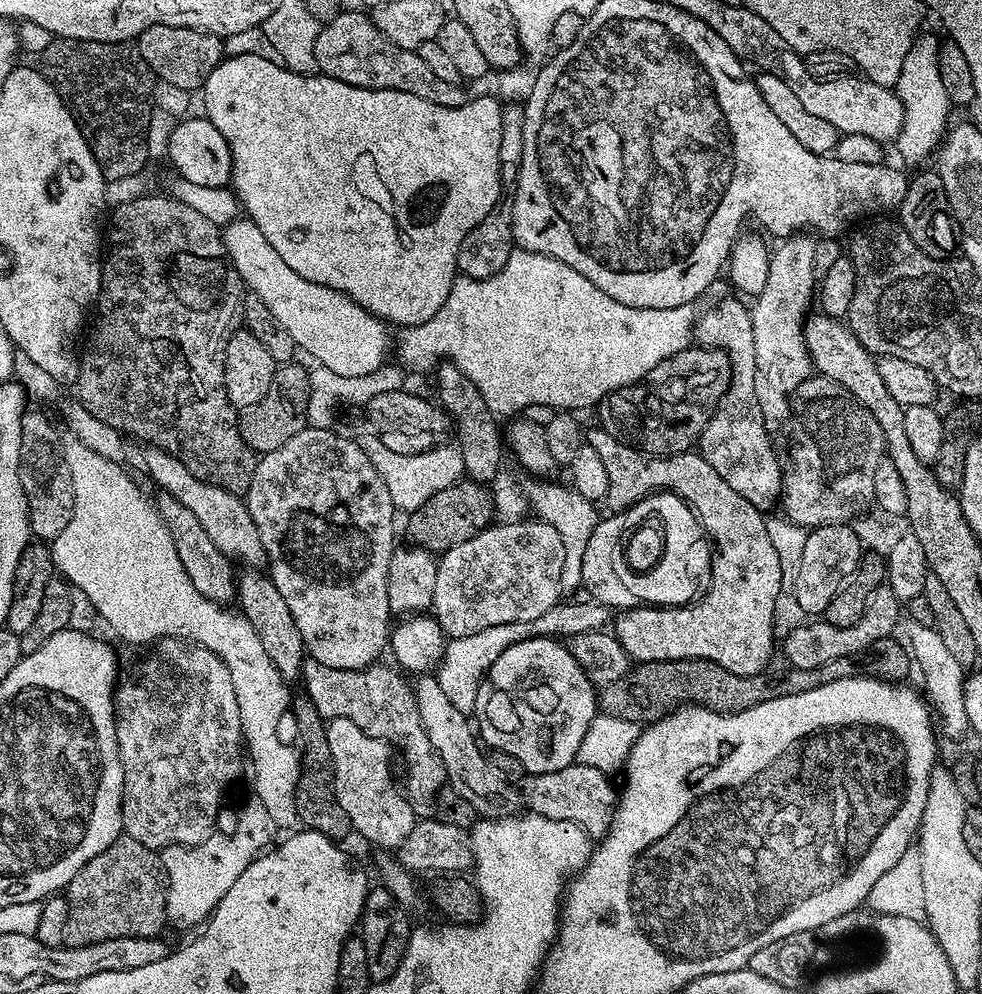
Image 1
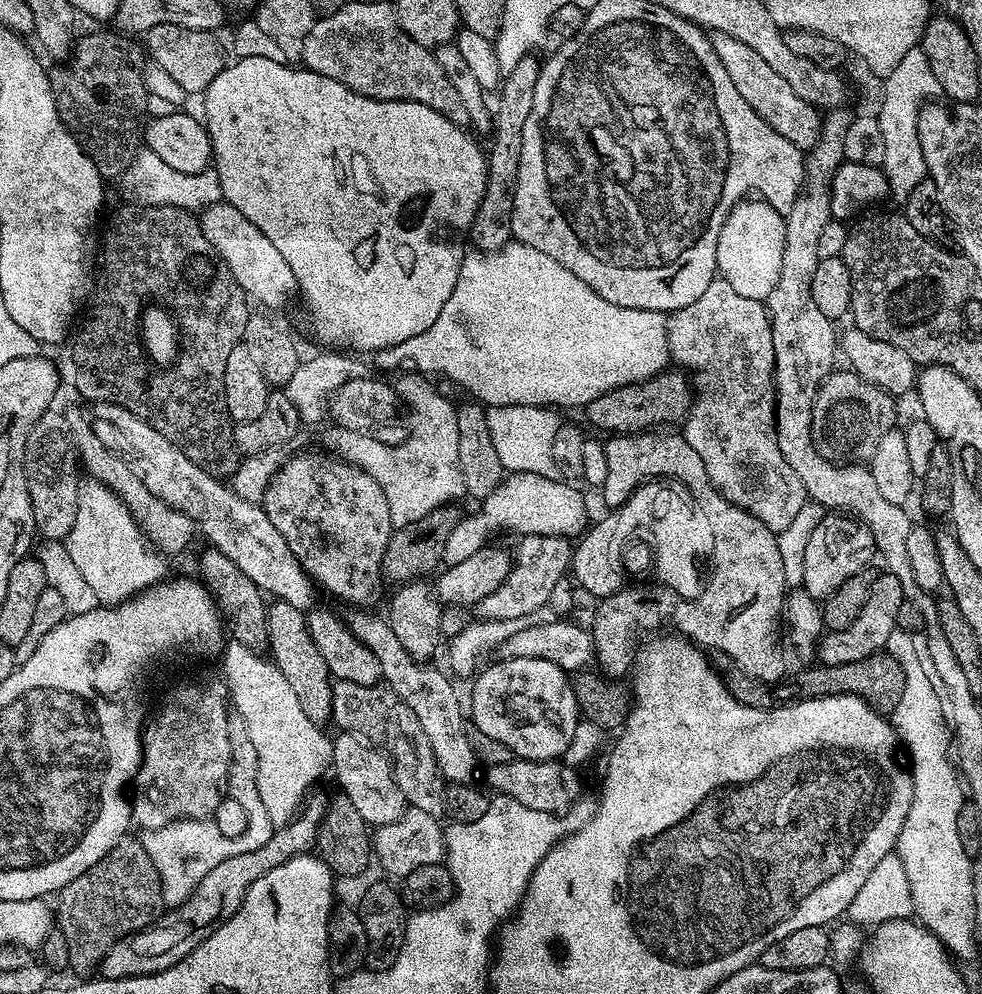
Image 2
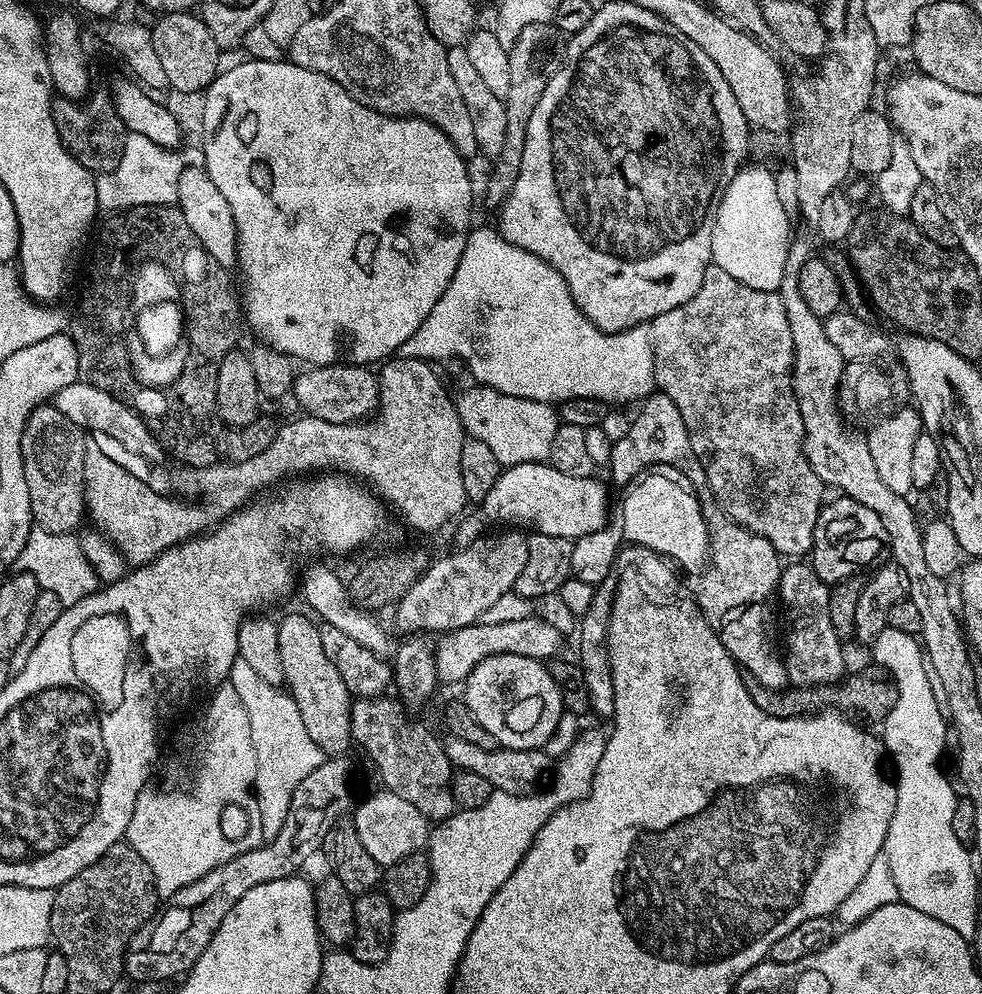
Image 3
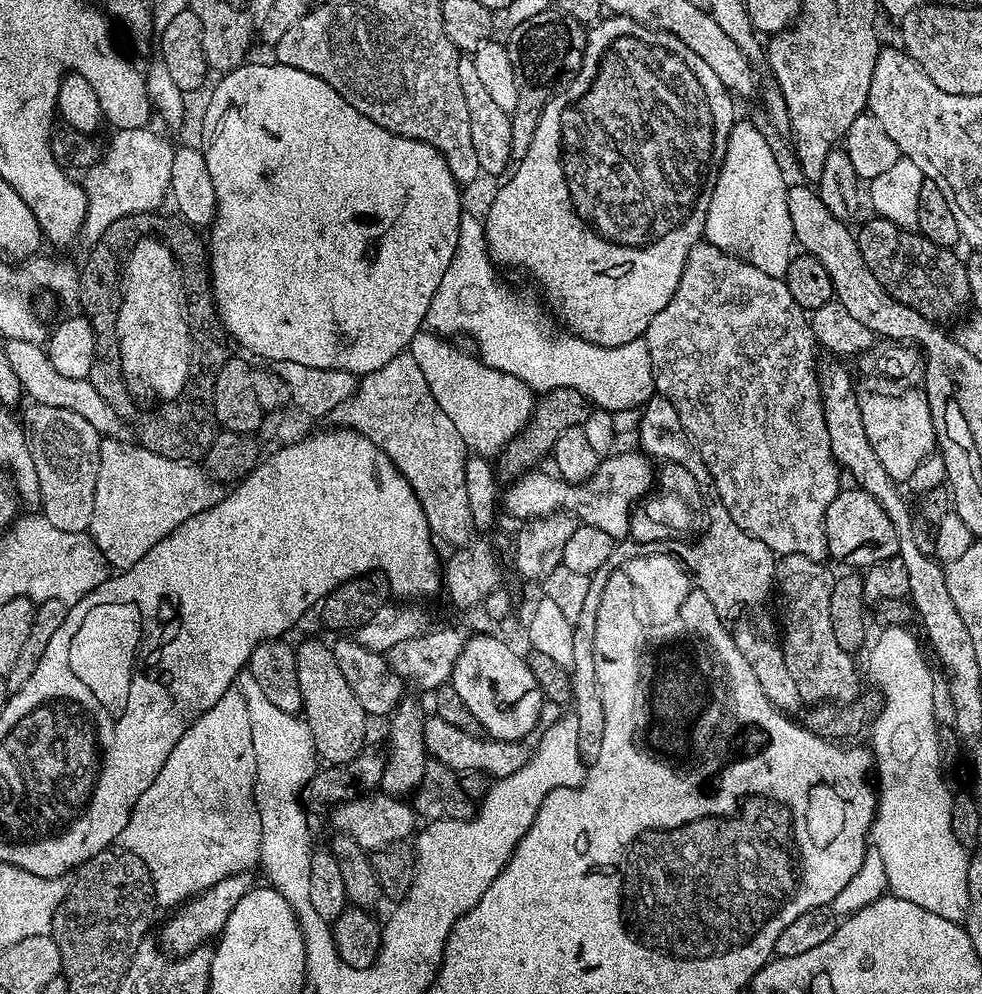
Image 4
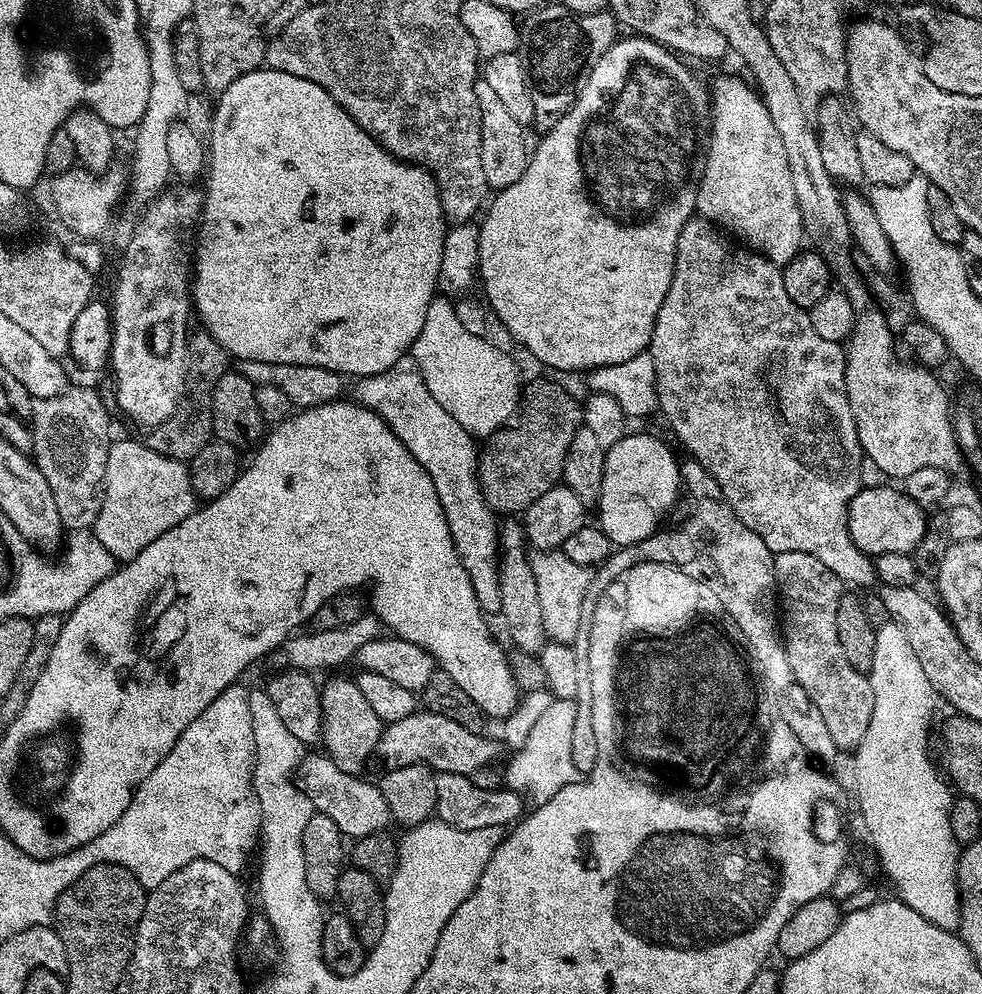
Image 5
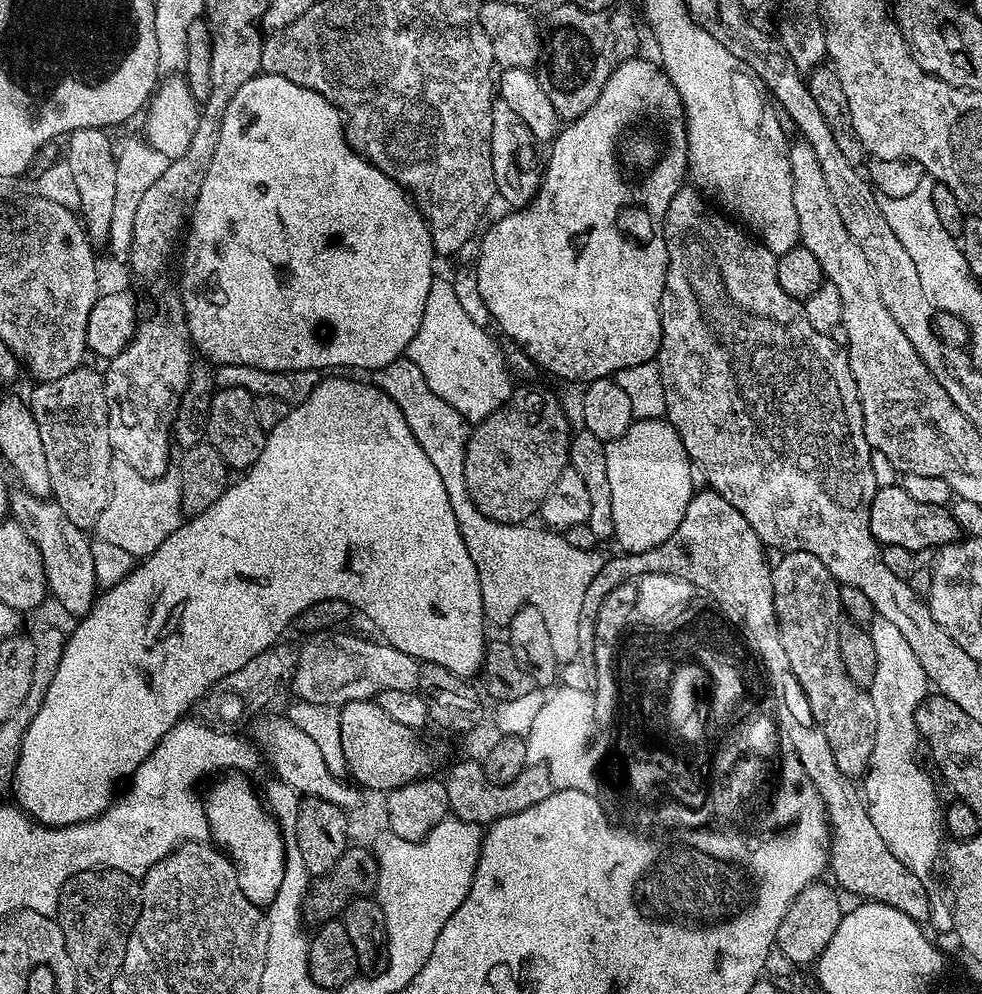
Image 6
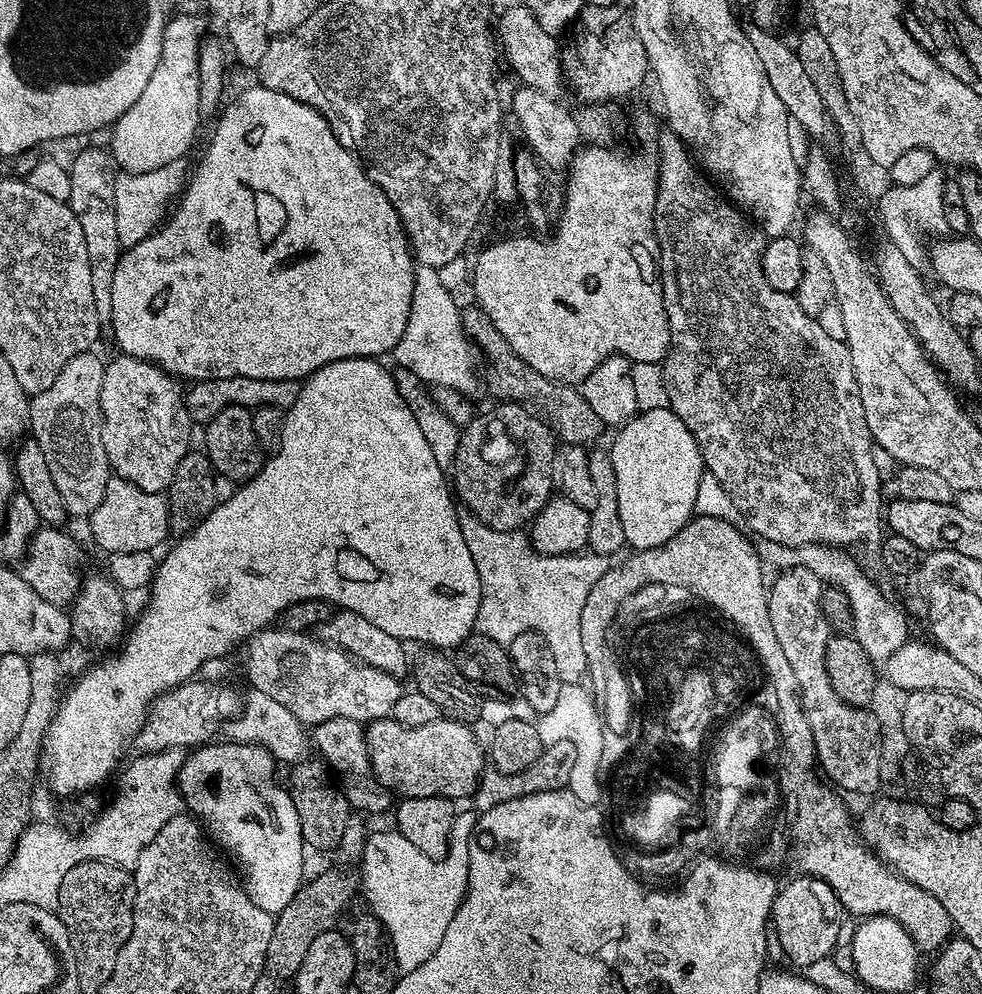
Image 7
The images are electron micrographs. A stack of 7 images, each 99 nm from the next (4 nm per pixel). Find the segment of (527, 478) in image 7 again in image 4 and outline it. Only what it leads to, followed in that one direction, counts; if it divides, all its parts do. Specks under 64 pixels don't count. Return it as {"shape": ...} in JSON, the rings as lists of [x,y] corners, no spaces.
{"shape":[[[555,388],[549,392],[543,393],[535,401],[532,409],[532,416],[528,420],[528,425],[522,429],[514,439],[504,447],[503,452],[498,457],[498,472],[501,477],[512,476],[511,478],[520,478],[530,473],[537,467],[540,459],[547,457],[552,451],[554,442],[571,428],[583,426],[588,417],[590,405],[588,400],[578,390],[569,388]]]}

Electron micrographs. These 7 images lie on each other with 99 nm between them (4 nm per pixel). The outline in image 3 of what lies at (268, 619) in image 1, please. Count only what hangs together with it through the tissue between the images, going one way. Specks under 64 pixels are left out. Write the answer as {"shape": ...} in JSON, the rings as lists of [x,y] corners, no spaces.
{"shape":[[[292,612],[285,620],[279,621],[278,655],[282,658],[284,684],[298,706],[298,714],[302,714],[302,722],[310,738],[314,738],[325,757],[339,756],[347,753],[348,744],[353,743],[350,710],[354,697],[346,690],[346,682],[342,682],[338,666],[326,658],[320,624],[312,620],[307,620],[300,612]]]}

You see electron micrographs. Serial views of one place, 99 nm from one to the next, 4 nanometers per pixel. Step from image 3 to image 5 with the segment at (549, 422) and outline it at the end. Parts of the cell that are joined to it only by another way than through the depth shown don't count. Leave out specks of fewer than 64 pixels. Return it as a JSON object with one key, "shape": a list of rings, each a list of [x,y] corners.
{"shape":[[[434,298],[426,310],[426,322],[422,322],[422,330],[412,344],[410,355],[415,360],[422,378],[426,382],[426,390],[434,394],[434,399],[446,409],[446,414],[462,426],[473,438],[487,438],[505,427],[517,415],[522,403],[522,383],[520,384],[520,368],[500,348],[495,348],[488,340],[483,340],[476,332],[471,332],[460,321],[451,299]]]}

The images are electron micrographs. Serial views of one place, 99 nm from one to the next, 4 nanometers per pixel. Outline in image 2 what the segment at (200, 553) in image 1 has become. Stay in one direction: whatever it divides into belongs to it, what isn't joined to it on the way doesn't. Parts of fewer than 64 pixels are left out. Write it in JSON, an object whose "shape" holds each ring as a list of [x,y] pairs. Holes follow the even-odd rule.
{"shape":[[[211,546],[205,547],[205,549],[200,556],[198,576],[208,587],[208,591],[216,597],[216,607],[221,617],[226,618],[230,625],[231,639],[235,643],[257,650],[267,649],[268,604],[265,593],[261,592],[257,584],[250,582],[250,578],[246,578],[246,574],[242,574],[242,570],[238,570],[238,566],[234,566],[234,562],[230,562],[230,558],[226,558],[226,554],[222,554]],[[230,623],[232,623],[232,628]]]}

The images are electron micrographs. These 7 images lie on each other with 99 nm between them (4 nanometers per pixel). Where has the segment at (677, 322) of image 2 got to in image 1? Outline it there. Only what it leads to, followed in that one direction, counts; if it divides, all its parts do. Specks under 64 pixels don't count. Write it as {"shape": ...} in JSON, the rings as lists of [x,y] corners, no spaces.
{"shape":[[[720,300],[713,308],[706,309],[704,313],[701,311],[695,321],[695,343],[725,352],[732,371],[730,386],[699,438],[698,451],[721,478],[726,478],[732,489],[746,498],[746,502],[755,508],[769,510],[777,507],[784,485],[784,471],[781,459],[779,462],[768,441],[770,429],[758,406],[758,394],[754,394],[754,326],[749,305],[740,300]]]}

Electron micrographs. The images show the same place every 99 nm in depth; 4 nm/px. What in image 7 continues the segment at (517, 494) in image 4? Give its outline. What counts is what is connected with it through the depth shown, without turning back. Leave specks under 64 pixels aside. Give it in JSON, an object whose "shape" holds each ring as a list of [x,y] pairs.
{"shape":[[[669,407],[637,411],[617,432],[610,455],[624,543],[632,550],[662,546],[694,515],[699,480],[706,471],[700,447],[686,422]]]}

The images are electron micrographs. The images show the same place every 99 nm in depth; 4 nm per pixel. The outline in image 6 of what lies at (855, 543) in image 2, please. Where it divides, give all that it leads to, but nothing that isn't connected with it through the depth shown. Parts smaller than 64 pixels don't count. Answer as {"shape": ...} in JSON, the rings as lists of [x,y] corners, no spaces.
{"shape":[[[892,482],[877,487],[874,502],[870,506],[870,530],[876,543],[883,546],[906,546],[906,550],[923,554],[927,548],[939,550],[946,544],[954,544],[961,539],[962,531],[958,522],[954,522],[951,511],[945,506],[926,506],[910,498],[899,483]]]}

